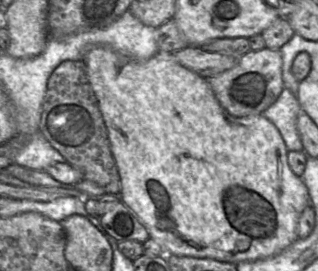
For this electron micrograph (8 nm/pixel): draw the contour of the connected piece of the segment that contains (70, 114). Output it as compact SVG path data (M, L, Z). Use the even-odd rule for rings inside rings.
M64 61L51 73L42 106L39 132L61 153L67 162L82 172L84 179L94 181L102 186L106 193L119 195L120 176L111 152L108 131L83 61Z

